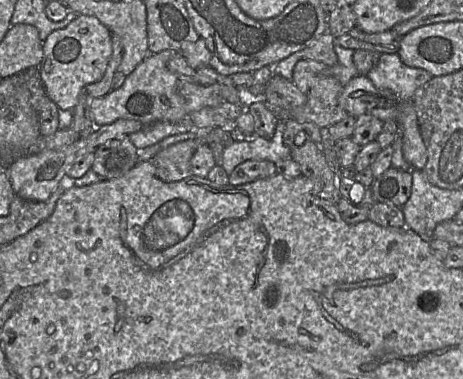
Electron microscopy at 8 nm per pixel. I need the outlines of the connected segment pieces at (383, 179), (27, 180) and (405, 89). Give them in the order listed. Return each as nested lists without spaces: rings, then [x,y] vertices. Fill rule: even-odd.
[[[390,167],[382,175],[374,178],[370,187],[376,203],[402,207],[412,190],[412,174]]]
[[[119,119],[111,124],[96,127],[90,135],[82,136],[73,144],[60,150],[45,150],[34,155],[20,158],[7,169],[13,190],[15,194],[22,199],[46,203],[55,189],[62,184],[62,180],[69,179],[66,173],[73,163],[86,154],[95,152],[95,150],[104,143],[116,137],[128,137],[144,127],[145,125],[137,120]]]
[[[397,53],[381,54],[378,64],[366,76],[376,88],[391,91],[401,102],[412,101],[415,91],[433,77],[424,69],[405,65]]]

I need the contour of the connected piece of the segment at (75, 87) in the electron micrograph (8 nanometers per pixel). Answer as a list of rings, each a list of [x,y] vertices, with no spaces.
[[[78,15],[65,28],[53,31],[43,42],[40,78],[48,97],[61,110],[74,110],[81,90],[100,81],[112,56],[110,30],[96,17]]]

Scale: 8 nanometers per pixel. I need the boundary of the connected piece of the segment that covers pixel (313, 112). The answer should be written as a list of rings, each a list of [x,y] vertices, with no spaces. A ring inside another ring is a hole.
[[[300,60],[296,63],[291,80],[307,97],[307,101],[304,105],[292,109],[269,106],[278,121],[285,122],[288,119],[293,119],[300,123],[312,122],[320,129],[325,130],[349,115],[339,104],[339,96],[344,86],[336,78],[323,75],[323,70],[326,67],[330,66],[315,60]]]

